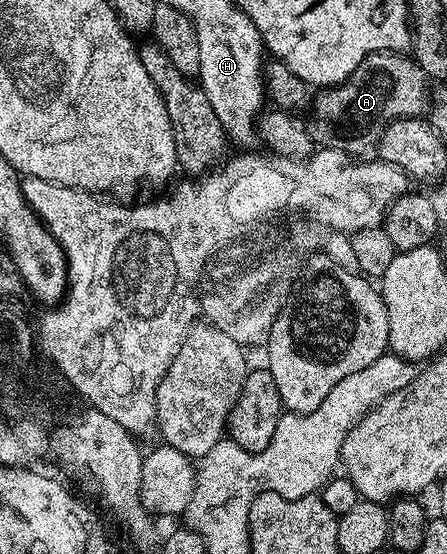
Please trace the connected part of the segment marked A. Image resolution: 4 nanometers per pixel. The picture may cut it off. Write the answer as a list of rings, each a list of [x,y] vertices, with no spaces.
[[[382,50],[370,55],[341,86],[329,86],[321,89],[320,94],[311,103],[312,126],[310,133],[321,147],[341,150],[353,156],[363,155],[363,150],[370,151],[377,145],[384,130],[400,118],[420,118],[430,105],[430,82],[423,70],[407,53]]]

